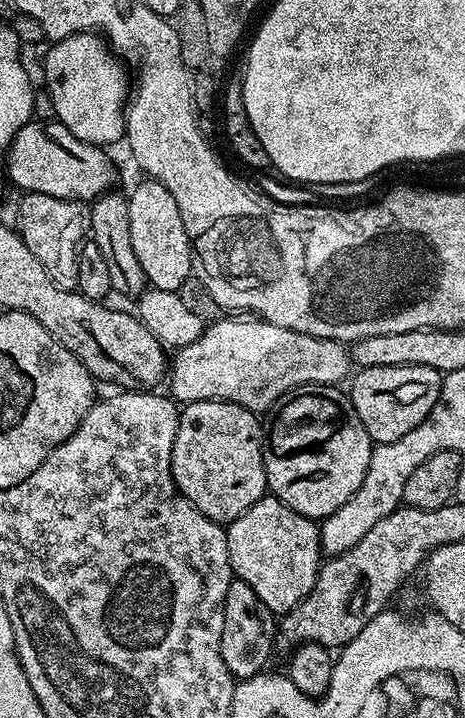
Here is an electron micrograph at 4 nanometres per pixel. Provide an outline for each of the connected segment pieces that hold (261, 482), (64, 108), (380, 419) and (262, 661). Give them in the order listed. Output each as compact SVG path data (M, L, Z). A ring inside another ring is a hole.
M225 400L184 404L179 414L172 451L172 477L176 489L203 516L227 526L268 492L261 417Z
M75 32L55 41L44 56L46 90L54 102L56 120L82 144L116 144L126 136L126 105L130 99L130 76L124 73L121 61L114 55L103 35L94 32Z
M374 366L373 368L360 368L357 376L351 377L352 388L350 395L352 405L362 418L362 426L366 426L366 434L370 434L373 445L385 444L386 442L398 442L398 438L403 438L405 434L410 434L414 426L418 426L434 410L434 402L438 402L440 393L440 382L442 373L439 368L430 366Z
M233 579L230 590L226 590L224 603L224 621L222 622L222 662L226 662L226 670L237 681L248 680L252 676L261 675L274 653L274 637L278 631L277 617L246 586L246 582Z

